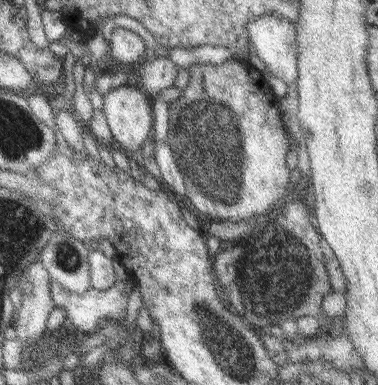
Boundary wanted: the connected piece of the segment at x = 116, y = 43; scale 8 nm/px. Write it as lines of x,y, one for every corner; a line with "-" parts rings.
117,28
109,35
108,42
109,54
119,65
134,67
144,61
147,48
137,33

